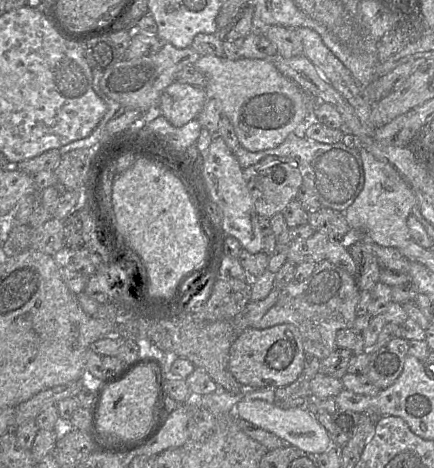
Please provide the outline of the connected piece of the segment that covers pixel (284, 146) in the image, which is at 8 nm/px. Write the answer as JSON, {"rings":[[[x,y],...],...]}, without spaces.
{"rings":[[[302,129],[291,133],[276,148],[250,152],[239,145],[232,150],[240,167],[246,169],[257,164],[266,156],[292,157],[297,160],[302,176],[302,184],[310,189],[321,204],[321,208],[344,213],[354,202],[364,185],[364,170],[358,149],[347,147],[342,142],[324,144],[306,138]]]}

